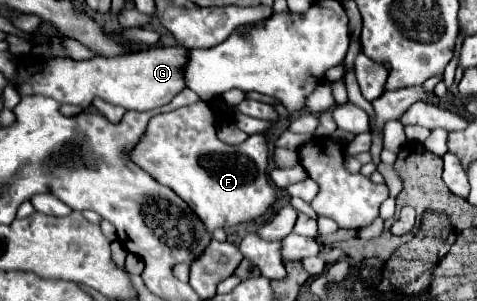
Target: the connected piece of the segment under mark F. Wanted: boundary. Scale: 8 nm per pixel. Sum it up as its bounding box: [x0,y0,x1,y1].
[129,101,277,231]

